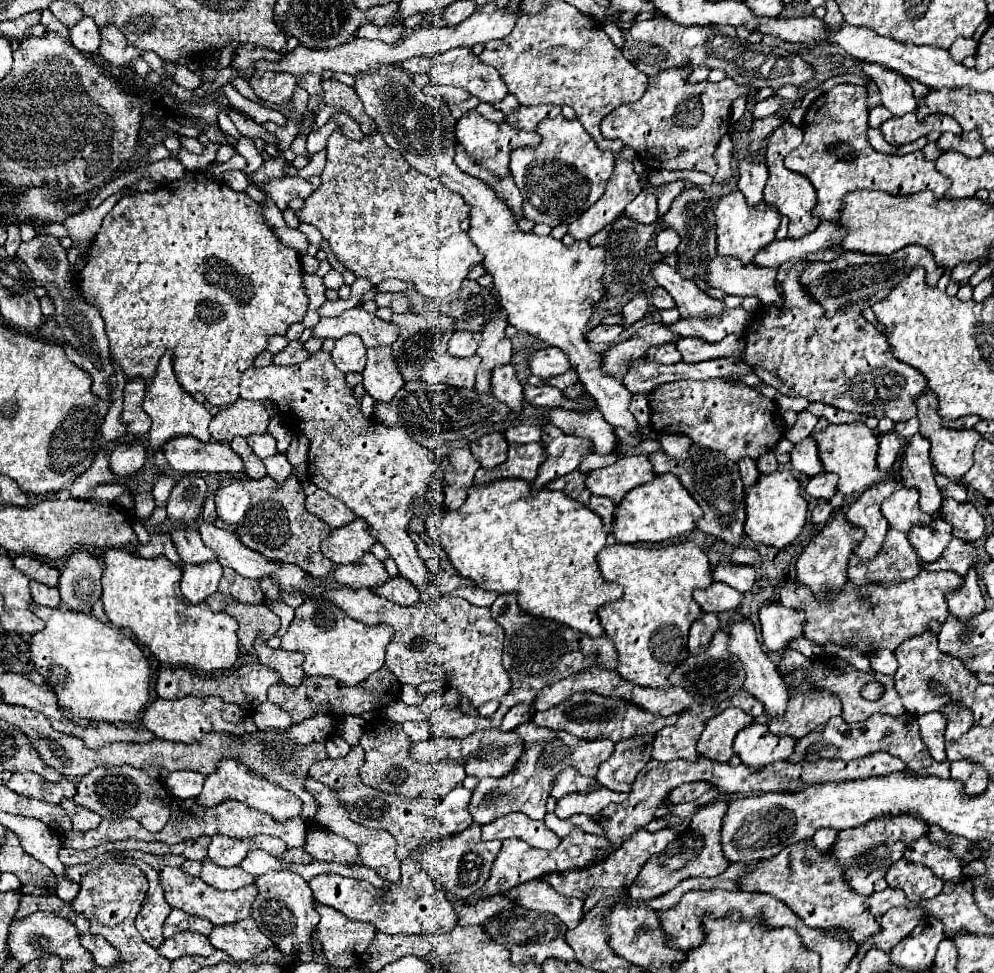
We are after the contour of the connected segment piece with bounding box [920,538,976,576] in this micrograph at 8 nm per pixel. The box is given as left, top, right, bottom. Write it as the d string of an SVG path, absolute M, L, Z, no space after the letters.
M952 538L950 546L946 546L946 554L942 554L942 558L938 558L938 562L928 564L928 562L920 562L920 566L928 572L936 572L936 570L952 570L958 576L964 576L968 572L970 566L976 564L976 550L972 544L968 542L960 542L958 538Z

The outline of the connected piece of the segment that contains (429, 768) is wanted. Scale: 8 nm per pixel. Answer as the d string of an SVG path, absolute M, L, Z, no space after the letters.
M380 720L366 726L364 734L360 736L360 746L364 748L364 764L358 770L360 780L370 786L378 788L388 794L398 794L408 800L414 798L440 798L446 796L450 790L460 786L466 778L464 762L462 760L438 760L438 762L418 762L410 756L412 740L404 734L402 724Z

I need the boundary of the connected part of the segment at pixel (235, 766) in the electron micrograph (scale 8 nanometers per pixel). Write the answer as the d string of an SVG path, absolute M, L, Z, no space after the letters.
M220 760L214 774L210 774L206 778L204 790L198 796L198 804L200 806L216 806L218 802L224 802L226 798L230 800L240 800L244 804L248 804L254 810L266 812L270 814L274 820L284 822L288 818L294 818L302 812L302 802L298 796L286 792L282 786L274 786L274 782L262 778L262 776L254 776L248 768L244 768L238 760Z

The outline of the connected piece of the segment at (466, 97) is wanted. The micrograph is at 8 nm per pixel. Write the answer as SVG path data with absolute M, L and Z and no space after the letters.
M430 84L424 88L424 92L428 92L428 88L432 90L440 90L444 102L448 104L450 112L454 118L462 118L462 114L466 114L468 110L474 110L480 102L478 98L474 98L472 94L468 94L466 90L462 88L456 88L456 86L440 86L440 84Z

